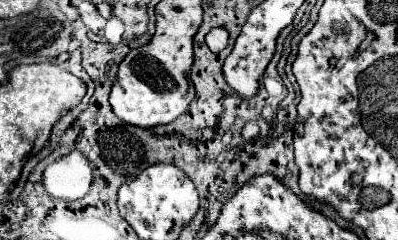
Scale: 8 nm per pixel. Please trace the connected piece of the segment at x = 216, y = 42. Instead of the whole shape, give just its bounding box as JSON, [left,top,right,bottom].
[206,27,228,53]

